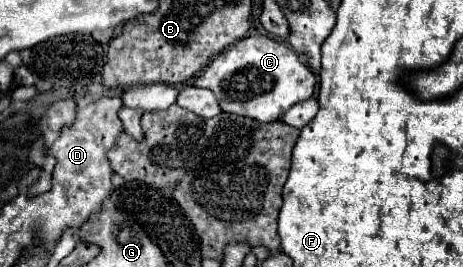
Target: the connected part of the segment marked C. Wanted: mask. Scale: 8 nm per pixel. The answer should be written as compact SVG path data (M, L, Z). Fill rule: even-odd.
M263 34L247 36L217 54L193 82L197 88L211 90L223 112L257 122L279 120L293 104L309 100L315 92L315 84L317 78L311 68L307 68L289 46Z

